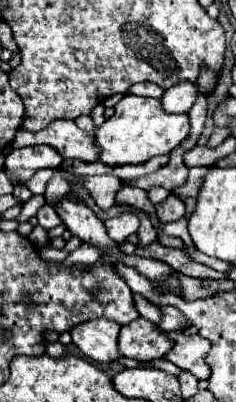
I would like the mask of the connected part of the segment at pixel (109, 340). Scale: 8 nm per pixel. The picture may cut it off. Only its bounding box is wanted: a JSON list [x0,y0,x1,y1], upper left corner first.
[71,318,121,362]

